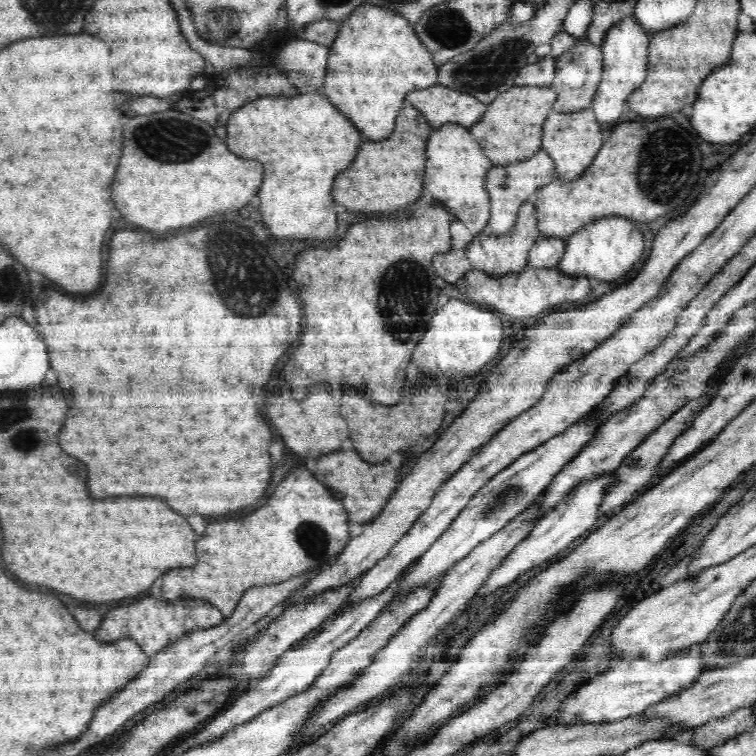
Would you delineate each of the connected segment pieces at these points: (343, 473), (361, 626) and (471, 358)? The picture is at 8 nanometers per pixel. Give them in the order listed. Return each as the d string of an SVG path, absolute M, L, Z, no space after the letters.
M338 450L334 454L322 455L318 458L318 474L324 476L320 481L336 493L345 503L347 517L352 522L363 526L372 522L383 509L386 501L397 489L395 485L396 469L390 461L383 460L381 463L370 463L354 450Z
M416 560L414 564L410 564L404 572L400 573L385 589L382 594L376 594L368 600L362 600L358 604L350 604L350 606L337 611L330 615L322 624L321 629L306 637L295 649L287 650L274 666L270 674L266 678L258 679L246 693L239 696L233 704L212 720L212 722L204 725L200 732L196 732L193 736L178 743L178 748L171 752L172 755L181 755L189 747L195 744L206 743L207 740L218 738L223 732L229 731L236 724L245 723L249 719L253 719L259 712L266 710L268 707L274 706L276 703L282 702L283 699L290 698L291 695L298 694L306 690L307 687L315 681L318 675L322 675L324 668L330 662L331 654L334 651L350 642L359 631L364 630L380 613L380 611L388 606L391 600L394 600L399 592L400 584L404 582L404 578L419 564Z
M448 300L442 308L436 310L434 318L430 320L430 326L426 330L426 334L422 336L422 340L418 342L416 350L414 350L414 362L420 368L420 372L426 374L426 378L436 378L436 368L440 372L440 376L446 376L443 382L446 382L448 376L469 376L478 374L488 362L490 362L500 350L502 346L502 322L500 322L500 313L490 308L481 306L481 304L468 304L468 302L460 302L460 300Z

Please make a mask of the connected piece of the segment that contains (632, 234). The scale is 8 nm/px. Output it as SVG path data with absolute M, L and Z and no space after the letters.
M605 215L579 227L566 240L566 250L559 266L566 275L586 275L604 281L622 278L640 260L644 250L642 232L632 219L623 215Z

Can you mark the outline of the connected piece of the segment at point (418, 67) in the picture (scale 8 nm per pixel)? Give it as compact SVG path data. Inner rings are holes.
M362 3L346 17L337 37L329 46L328 66L324 78L322 92L334 106L342 106L354 124L362 132L364 138L379 140L386 138L394 130L394 118L398 110L402 110L404 96L410 90L430 87L437 84L438 66L433 62L432 54L426 49L425 43L418 38L413 24L401 11L387 7L374 6L373 3Z

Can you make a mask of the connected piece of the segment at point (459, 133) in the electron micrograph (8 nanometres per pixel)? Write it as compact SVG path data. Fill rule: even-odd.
M444 123L434 128L427 138L424 190L432 194L433 200L442 202L452 219L464 222L473 233L485 230L490 218L490 199L484 178L492 161L484 154L468 127L458 123Z

